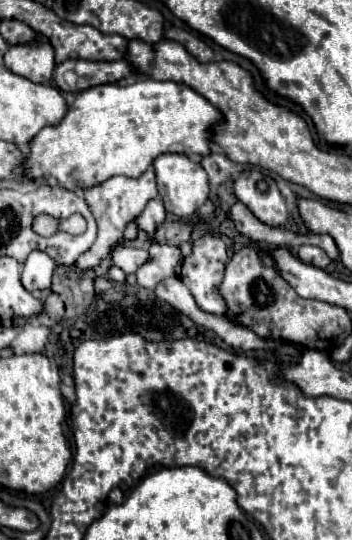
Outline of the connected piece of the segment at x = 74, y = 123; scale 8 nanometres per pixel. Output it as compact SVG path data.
M139 79L133 85L97 85L75 95L73 105L57 125L43 127L29 143L29 155L23 159L23 177L29 181L49 181L55 179L61 187L75 191L75 187L91 189L103 181L125 175L139 177L143 175L155 157L163 153L181 153L181 155L207 155L209 153L209 133L211 127L221 119L221 113L191 87L175 81L155 81Z

